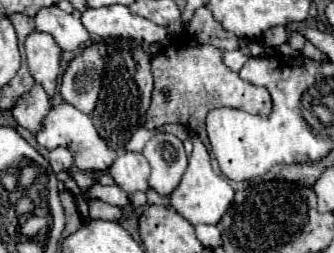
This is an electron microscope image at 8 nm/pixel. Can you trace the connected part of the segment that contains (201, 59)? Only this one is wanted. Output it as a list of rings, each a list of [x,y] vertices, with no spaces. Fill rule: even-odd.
[[[180,36],[176,38],[162,54],[152,58],[152,74],[154,74],[154,92],[152,102],[146,112],[144,128],[152,130],[166,122],[178,122],[186,126],[190,132],[198,134],[200,140],[208,146],[206,126],[204,118],[212,108],[228,106],[228,108],[240,108],[250,114],[268,116],[272,110],[272,98],[266,88],[254,86],[238,76],[238,72],[230,70],[222,62],[222,50],[200,44],[192,36]],[[162,88],[170,88],[170,98],[164,98]]]

